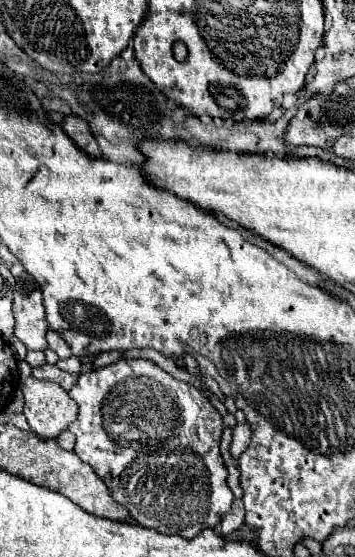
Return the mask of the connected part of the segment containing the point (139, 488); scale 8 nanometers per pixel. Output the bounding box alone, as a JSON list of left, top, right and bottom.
[68,360,234,538]

